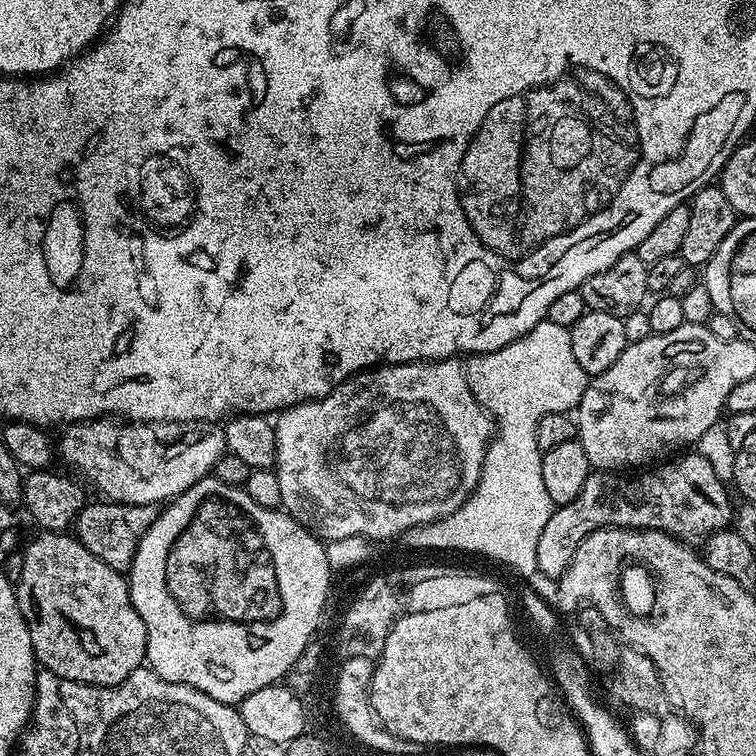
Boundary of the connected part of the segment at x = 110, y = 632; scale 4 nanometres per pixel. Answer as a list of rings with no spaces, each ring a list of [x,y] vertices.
[[[43,530],[35,534],[29,544],[27,541],[23,545],[22,578],[15,581],[14,587],[16,605],[30,630],[30,642],[39,667],[79,684],[104,687],[121,684],[147,659],[146,626],[134,610],[125,575],[102,562],[102,558],[94,558],[75,535]]]

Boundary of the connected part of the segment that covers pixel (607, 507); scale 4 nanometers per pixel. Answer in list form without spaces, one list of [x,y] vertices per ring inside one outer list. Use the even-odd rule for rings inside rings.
[[[696,450],[685,451],[647,470],[636,470],[631,474],[625,474],[623,471],[593,470],[589,472],[586,486],[582,486],[578,498],[574,498],[574,502],[559,505],[553,511],[550,522],[542,526],[542,535],[538,538],[538,550],[536,551],[536,571],[541,577],[543,575],[553,576],[553,578],[563,576],[580,543],[600,528],[655,530],[670,534],[674,539],[689,546],[703,545],[709,536],[725,531],[733,523],[734,500],[728,497],[728,492],[730,493],[729,485],[720,480],[718,474],[714,474],[714,466],[710,466],[710,462],[706,462],[706,458]]]

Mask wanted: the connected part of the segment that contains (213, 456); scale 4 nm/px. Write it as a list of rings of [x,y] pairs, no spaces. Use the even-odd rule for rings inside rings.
[[[101,418],[98,420],[81,420],[78,424],[67,425],[63,429],[64,432],[58,436],[58,456],[65,460],[72,468],[77,468],[98,491],[101,492],[101,497],[107,498],[109,501],[117,504],[154,504],[157,506],[163,505],[165,502],[171,502],[176,497],[181,496],[186,490],[190,490],[190,486],[194,486],[194,482],[205,480],[207,476],[213,475],[218,458],[222,458],[226,454],[224,446],[224,429],[220,426],[205,427],[203,423],[197,422],[194,424],[142,424],[139,422],[117,422],[112,418]]]

